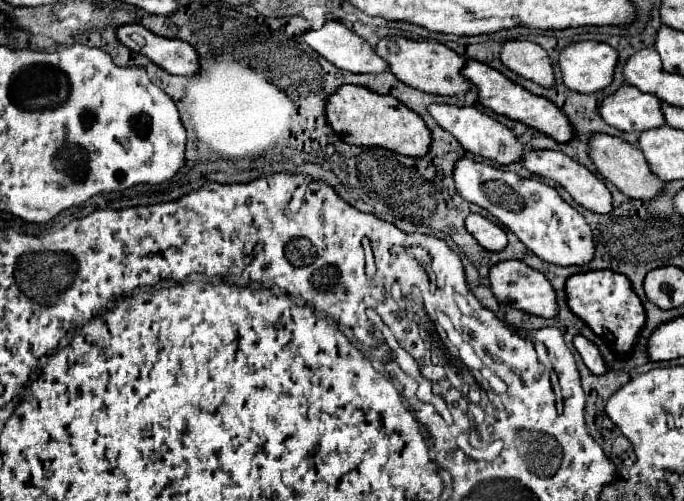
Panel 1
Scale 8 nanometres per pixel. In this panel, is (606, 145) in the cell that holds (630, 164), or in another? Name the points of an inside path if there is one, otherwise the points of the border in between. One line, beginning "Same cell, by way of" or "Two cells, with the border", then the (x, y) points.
Same cell, by way of (617, 157)

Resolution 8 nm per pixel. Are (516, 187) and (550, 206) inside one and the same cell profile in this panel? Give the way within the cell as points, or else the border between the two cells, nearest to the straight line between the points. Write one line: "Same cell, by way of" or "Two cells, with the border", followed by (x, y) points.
Same cell, by way of (542, 208)

